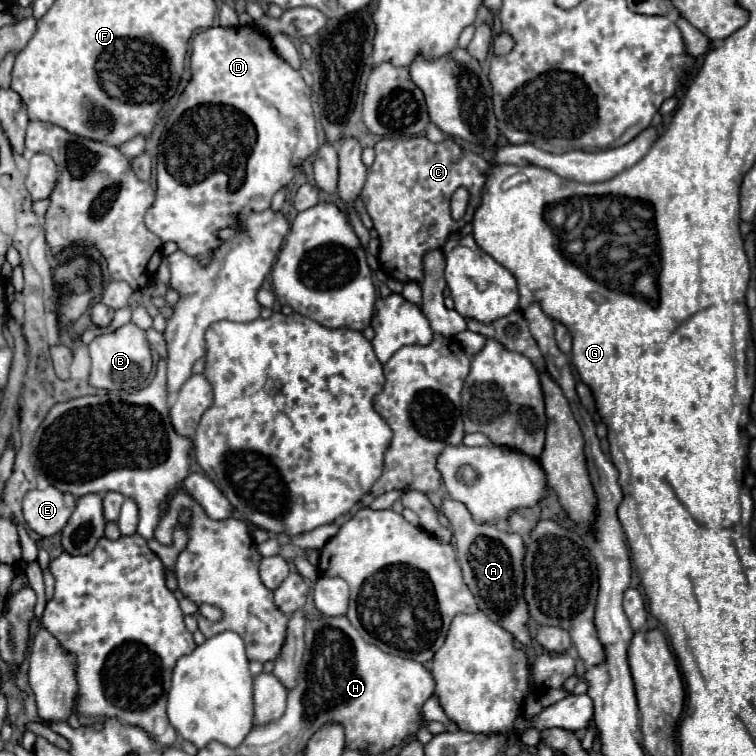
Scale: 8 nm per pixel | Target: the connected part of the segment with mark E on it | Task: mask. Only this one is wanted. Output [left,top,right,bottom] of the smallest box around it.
[22,486,76,538]

